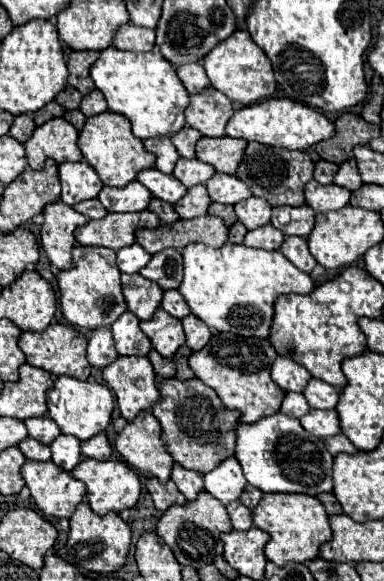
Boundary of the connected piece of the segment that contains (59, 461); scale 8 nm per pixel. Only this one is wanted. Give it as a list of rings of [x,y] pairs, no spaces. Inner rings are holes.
[[[61,434],[59,438],[53,440],[51,452],[53,452],[51,460],[59,468],[63,468],[67,472],[71,472],[81,462],[81,458],[83,458],[83,454],[81,454],[81,442],[75,436],[65,436],[65,434]]]

